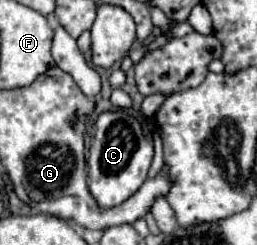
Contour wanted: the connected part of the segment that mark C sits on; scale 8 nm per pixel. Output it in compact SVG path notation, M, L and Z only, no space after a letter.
M126 110L102 112L94 122L94 138L88 158L90 194L100 208L114 208L128 200L148 178L148 170L154 158L154 144L146 138L142 124Z

